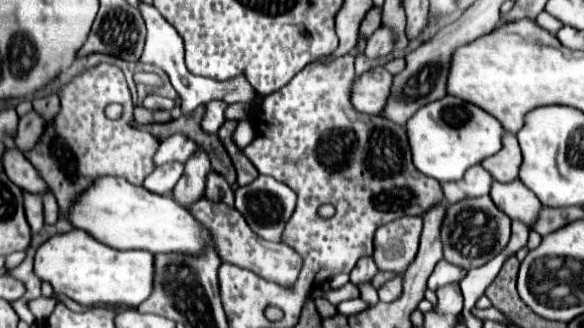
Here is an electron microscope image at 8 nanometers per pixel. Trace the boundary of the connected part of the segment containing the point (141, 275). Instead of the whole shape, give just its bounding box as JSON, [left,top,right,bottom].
[35,230,155,308]

